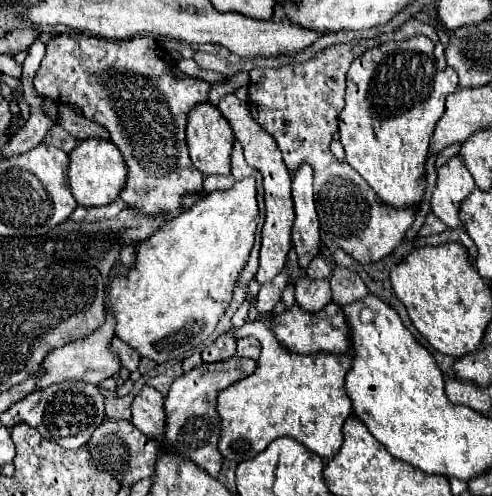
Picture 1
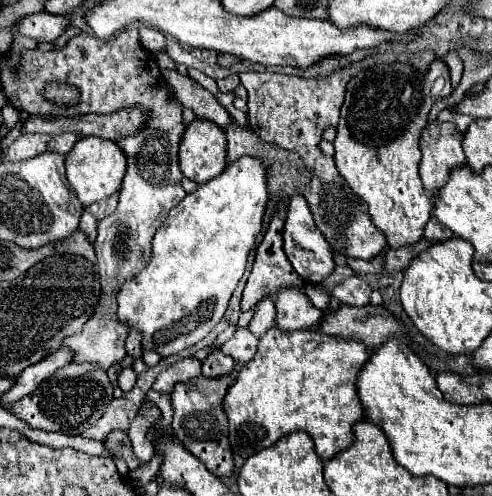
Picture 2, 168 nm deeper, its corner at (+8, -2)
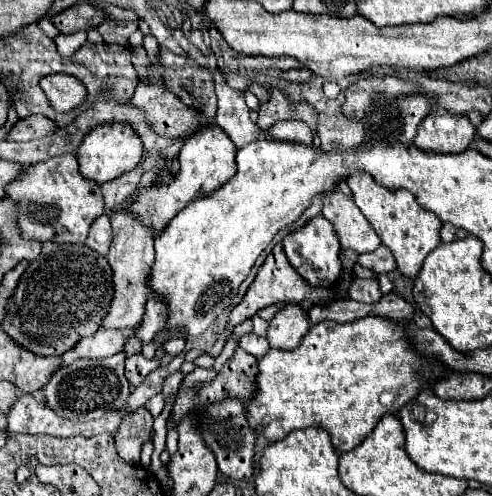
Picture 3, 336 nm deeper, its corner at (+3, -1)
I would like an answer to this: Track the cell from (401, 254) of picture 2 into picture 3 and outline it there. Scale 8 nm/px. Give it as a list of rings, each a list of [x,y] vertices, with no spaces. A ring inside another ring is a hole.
[[[381,245],[377,251],[373,253],[365,253],[365,255],[359,255],[359,265],[361,267],[367,267],[371,271],[375,271],[377,275],[381,273],[389,273],[389,271],[395,271],[397,269],[397,263],[395,263],[395,257],[389,253],[389,249],[385,245]]]

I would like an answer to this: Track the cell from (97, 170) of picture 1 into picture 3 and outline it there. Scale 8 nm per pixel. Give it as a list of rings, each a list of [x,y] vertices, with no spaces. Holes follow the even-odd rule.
[[[97,125],[89,135],[85,135],[83,143],[77,149],[81,175],[99,185],[129,173],[141,163],[141,157],[143,157],[143,143],[129,125],[125,127],[123,125]]]

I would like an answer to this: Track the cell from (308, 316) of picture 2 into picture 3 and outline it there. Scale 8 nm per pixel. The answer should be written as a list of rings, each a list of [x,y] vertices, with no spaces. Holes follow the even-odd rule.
[[[287,303],[275,313],[273,321],[269,321],[267,341],[275,349],[293,349],[301,343],[309,327],[309,313],[299,303]]]

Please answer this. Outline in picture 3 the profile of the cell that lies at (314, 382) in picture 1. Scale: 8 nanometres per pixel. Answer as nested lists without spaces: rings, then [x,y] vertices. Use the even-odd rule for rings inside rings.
[[[365,317],[353,323],[335,323],[335,321],[321,321],[309,329],[303,337],[301,345],[291,351],[269,349],[265,357],[257,361],[257,389],[255,397],[245,403],[249,427],[255,431],[257,437],[265,437],[269,443],[281,441],[293,429],[305,427],[321,427],[329,433],[331,443],[337,453],[345,453],[361,445],[361,441],[375,429],[377,421],[387,413],[397,413],[401,405],[411,401],[423,383],[435,379],[437,369],[441,367],[435,359],[423,359],[419,353],[409,345],[403,329],[397,323],[391,323],[383,317]],[[389,393],[389,405],[381,403],[381,395]]]

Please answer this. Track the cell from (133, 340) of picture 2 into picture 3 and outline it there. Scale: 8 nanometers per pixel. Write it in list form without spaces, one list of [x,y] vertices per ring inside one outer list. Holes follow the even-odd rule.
[[[149,297],[147,299],[147,305],[145,305],[145,317],[137,329],[137,337],[143,341],[143,343],[149,343],[153,341],[153,337],[165,327],[165,317],[167,317],[167,311],[165,311],[165,305],[161,301],[157,301],[157,297]]]

